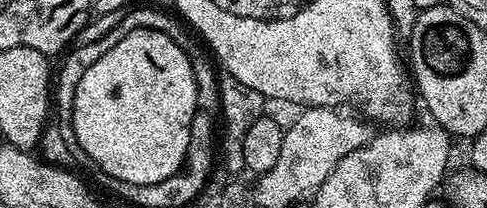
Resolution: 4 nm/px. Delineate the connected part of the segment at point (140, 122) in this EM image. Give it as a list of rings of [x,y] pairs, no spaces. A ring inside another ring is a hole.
[[[138,29],[132,31],[130,35],[126,35],[120,43],[116,43],[116,47],[112,47],[112,51],[108,51],[108,55],[96,59],[96,63],[92,63],[92,67],[88,67],[88,71],[84,71],[74,96],[70,128],[76,131],[78,145],[89,155],[95,166],[98,164],[103,169],[103,174],[106,177],[115,177],[124,183],[132,183],[133,185],[155,185],[183,168],[190,142],[190,128],[198,112],[197,83],[192,71],[192,63],[186,52],[161,29]]]

